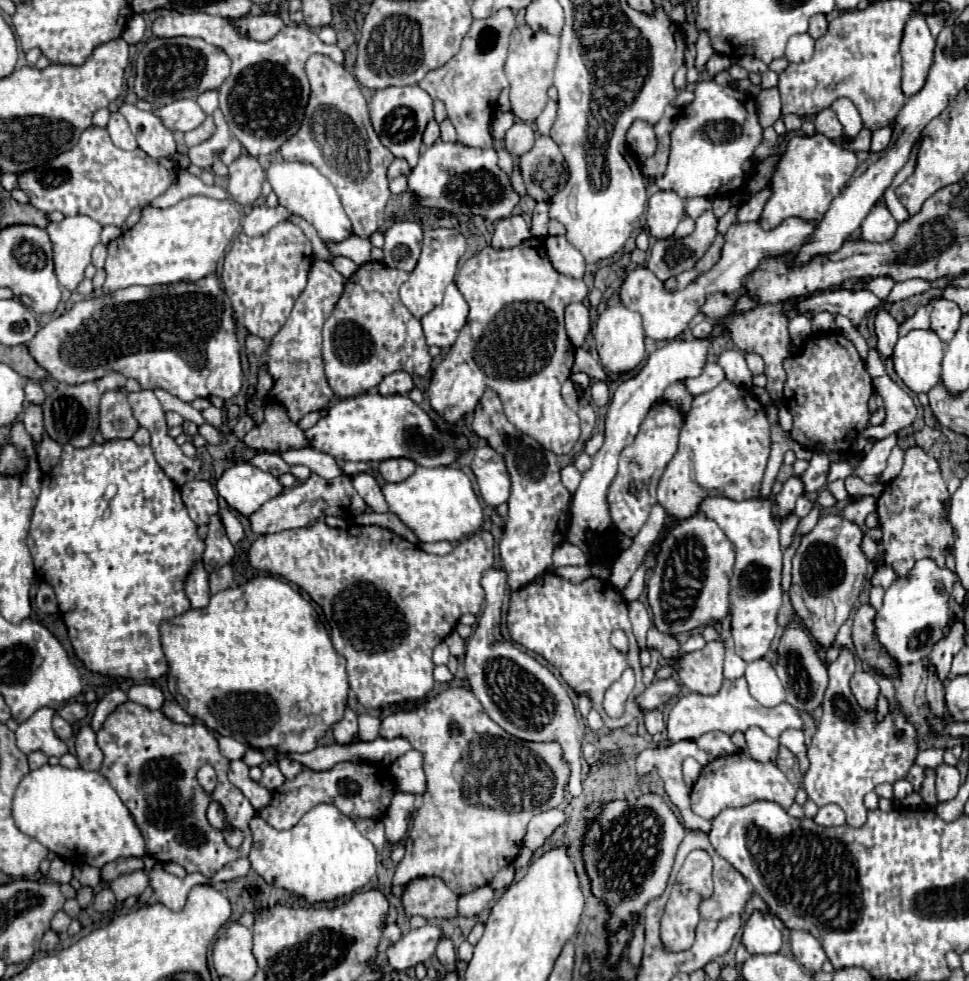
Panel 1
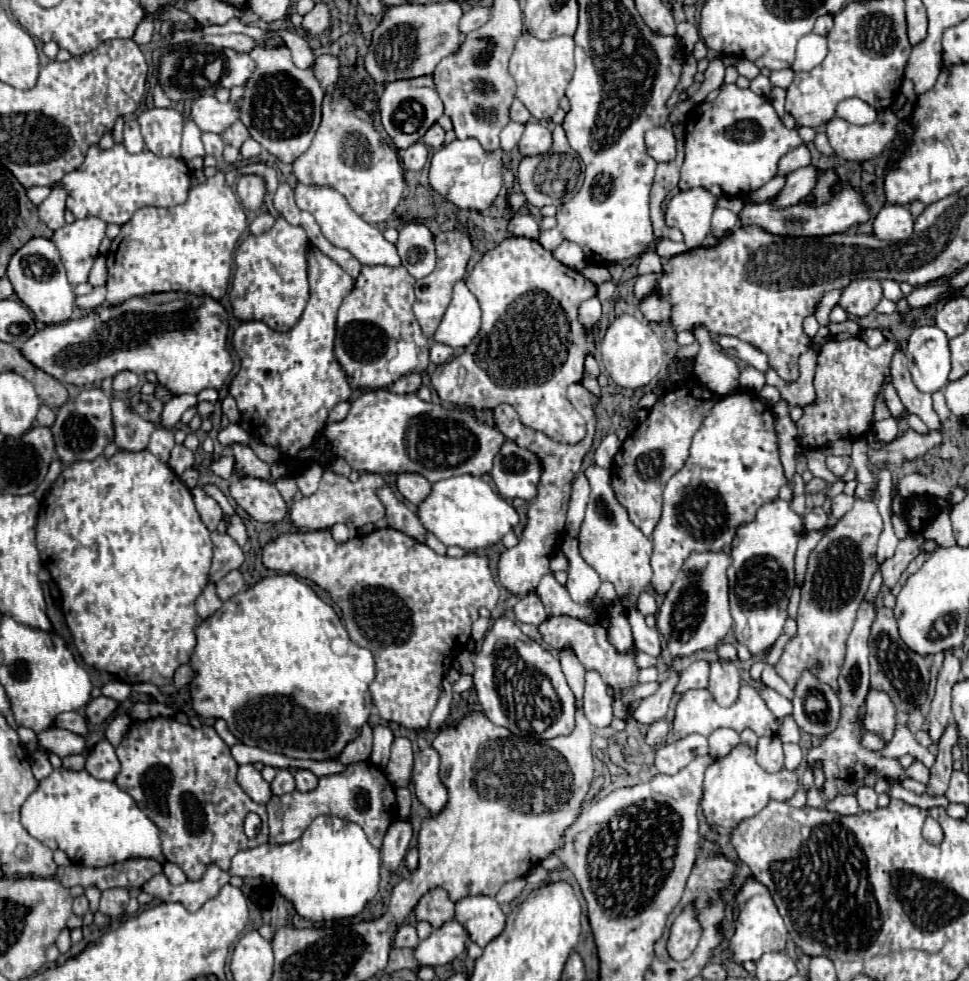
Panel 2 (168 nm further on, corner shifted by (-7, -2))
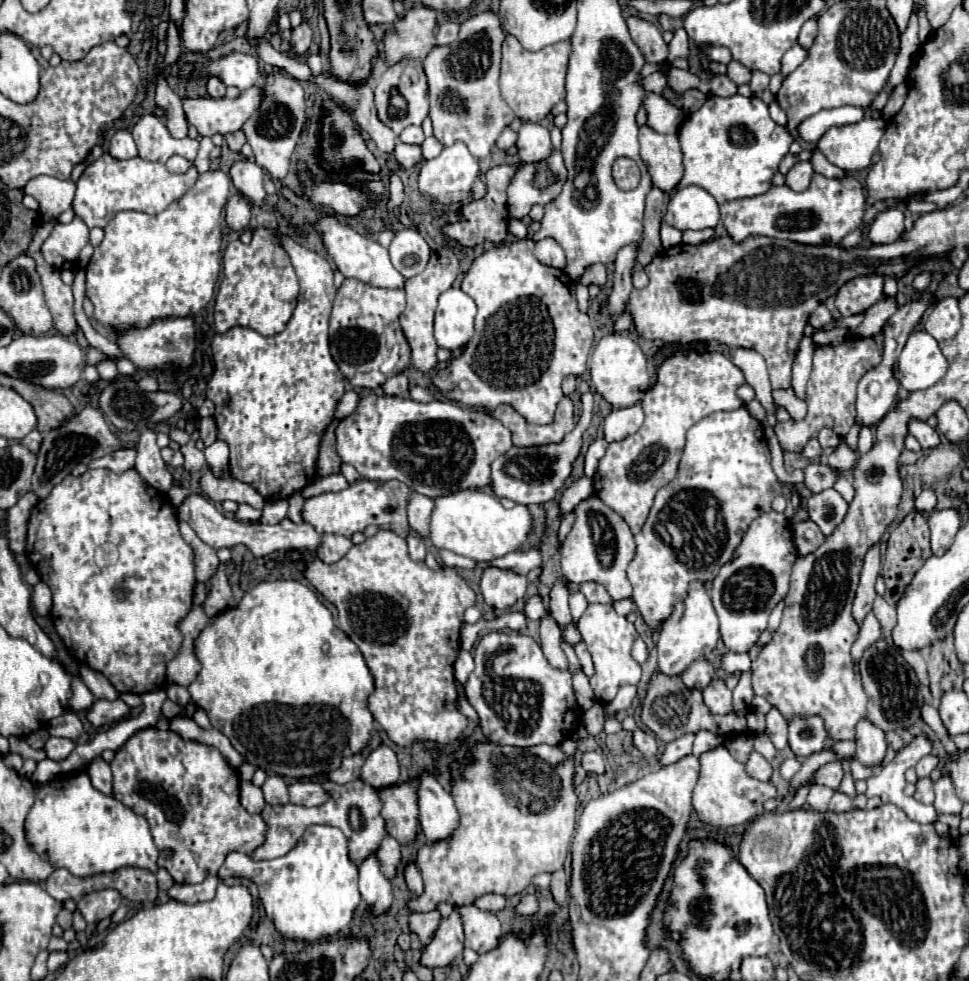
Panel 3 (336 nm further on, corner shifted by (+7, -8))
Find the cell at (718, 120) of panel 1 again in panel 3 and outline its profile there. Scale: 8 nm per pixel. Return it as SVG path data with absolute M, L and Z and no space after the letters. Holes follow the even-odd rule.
M733 95L733 97L709 97L705 103L703 103L703 107L701 109L697 109L695 113L691 113L685 121L683 121L683 125L679 127L679 145L681 145L681 151L683 151L683 177L681 177L681 181L679 181L679 185L675 187L675 191L677 189L681 189L681 187L689 187L689 185L699 185L699 187L703 187L707 193L711 193L715 199L717 199L717 203L725 203L725 201L733 201L733 199L741 199L741 197L753 197L753 195L761 195L761 193L765 193L769 187L771 187L771 177L777 173L777 167L779 167L779 161L789 153L789 145L793 143L793 137L787 133L787 129L785 127L781 127L781 125L777 125L771 117L769 117L769 111L767 111L767 105L761 101L761 99L757 99L757 97L743 97L743 95Z

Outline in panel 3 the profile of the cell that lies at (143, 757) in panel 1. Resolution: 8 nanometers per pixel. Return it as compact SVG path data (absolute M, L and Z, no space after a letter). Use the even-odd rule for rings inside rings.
M147 727L147 729L137 731L137 733L115 753L115 759L111 761L111 771L113 771L113 797L119 799L121 803L125 803L133 813L137 813L137 815L141 815L141 817L147 819L147 823L149 823L149 827L151 827L151 831L153 831L153 835L155 835L153 839L155 839L155 845L157 845L159 851L167 851L167 849L171 851L171 857L161 855L157 863L159 863L159 867L165 867L165 869L169 871L169 875L175 879L175 883L201 883L207 875L217 875L217 869L223 865L227 853L231 853L231 851L241 851L241 853L251 855L253 849L263 843L265 823L263 823L261 815L251 815L251 813L247 813L247 811L241 807L241 803L239 803L239 775L225 763L225 759L221 757L221 753L219 753L215 747L211 747L211 745L197 743L197 741L185 741L185 739L181 739L181 737L179 737L177 733L173 733L173 731L161 731L161 729L157 729L157 727ZM193 789L199 789L199 803L197 803L197 805L189 803L189 793L191 793Z

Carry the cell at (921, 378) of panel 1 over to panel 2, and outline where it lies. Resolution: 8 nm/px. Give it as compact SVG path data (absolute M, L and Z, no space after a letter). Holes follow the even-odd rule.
M937 325L917 327L909 337L905 355L917 389L935 393L947 383L951 371L949 339Z

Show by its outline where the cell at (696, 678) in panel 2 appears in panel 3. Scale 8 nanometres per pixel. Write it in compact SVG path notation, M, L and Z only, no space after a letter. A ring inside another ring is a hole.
M701 659L701 661L693 661L683 673L681 673L683 683L689 689L705 689L709 685L709 681L713 679L713 667L709 661Z

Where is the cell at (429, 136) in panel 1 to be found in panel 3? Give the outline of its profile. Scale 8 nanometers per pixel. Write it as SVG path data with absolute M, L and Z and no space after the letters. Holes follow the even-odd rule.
M407 127L407 129L403 129L403 133L399 135L399 139L403 141L403 143L409 143L409 145L421 145L423 143L423 139L425 139L425 135L423 135L423 129L421 127Z

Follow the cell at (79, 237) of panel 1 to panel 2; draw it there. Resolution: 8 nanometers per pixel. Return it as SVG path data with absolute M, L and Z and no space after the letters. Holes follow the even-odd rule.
M99 217L77 219L55 231L53 243L61 253L71 285L87 281L93 261L99 255L99 243L105 237L105 223Z

